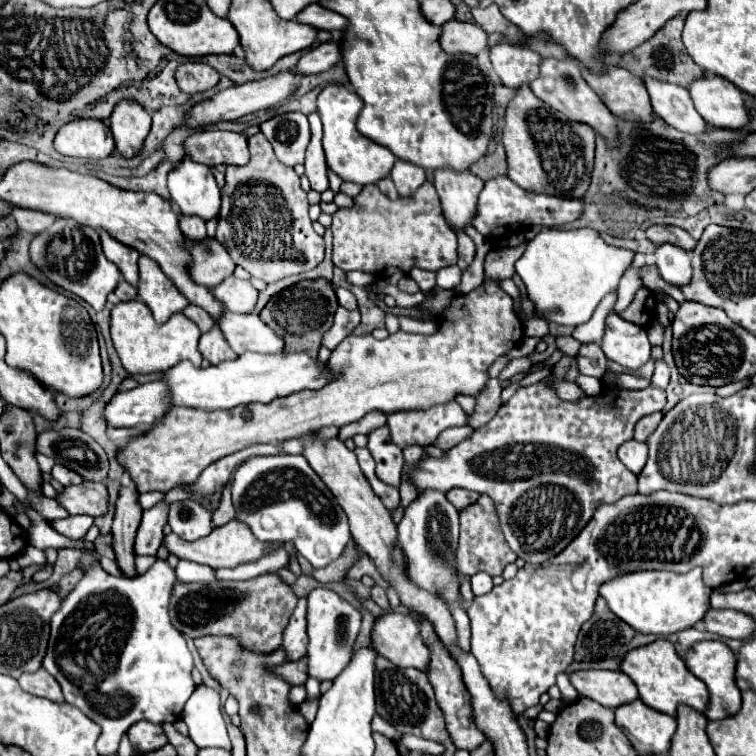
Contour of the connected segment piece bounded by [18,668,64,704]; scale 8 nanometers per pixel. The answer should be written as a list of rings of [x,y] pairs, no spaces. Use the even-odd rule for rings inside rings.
[[[40,668],[38,672],[32,672],[32,674],[22,674],[18,678],[22,690],[26,690],[28,694],[34,694],[34,696],[42,696],[42,698],[48,698],[52,702],[64,702],[64,696],[62,696],[62,688],[60,684],[56,682],[56,678],[52,678],[52,674],[48,674],[44,668]]]

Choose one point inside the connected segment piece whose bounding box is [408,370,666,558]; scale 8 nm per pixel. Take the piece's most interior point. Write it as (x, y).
(548, 464)

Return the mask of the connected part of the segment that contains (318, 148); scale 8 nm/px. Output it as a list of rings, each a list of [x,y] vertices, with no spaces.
[[[312,112],[308,120],[310,120],[312,138],[310,138],[310,144],[306,150],[306,162],[304,162],[306,176],[314,190],[324,192],[328,188],[328,166],[326,166],[326,158],[322,150],[322,122],[316,112]]]

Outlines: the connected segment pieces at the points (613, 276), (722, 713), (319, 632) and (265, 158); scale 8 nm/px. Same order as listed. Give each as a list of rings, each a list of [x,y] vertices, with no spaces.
[[[544,228],[528,242],[526,252],[516,262],[516,274],[522,278],[526,296],[540,318],[562,326],[580,326],[592,318],[592,312],[604,296],[618,290],[620,278],[632,260],[632,250],[606,244],[592,228]]]
[[[696,642],[684,658],[688,670],[698,676],[710,690],[710,706],[706,708],[706,718],[708,720],[722,720],[728,716],[734,716],[742,708],[742,694],[740,688],[736,686],[736,656],[734,652],[724,644],[724,642]]]
[[[314,588],[308,594],[308,672],[310,676],[318,680],[334,680],[350,662],[352,658],[352,646],[360,630],[360,612],[350,606],[344,598],[340,598],[334,590],[330,588]]]
[[[262,132],[248,136],[248,148],[250,162],[246,166],[226,168],[216,240],[226,246],[238,266],[268,284],[316,268],[324,258],[324,238],[312,228],[312,220],[308,218],[310,204],[298,174],[274,156]]]

